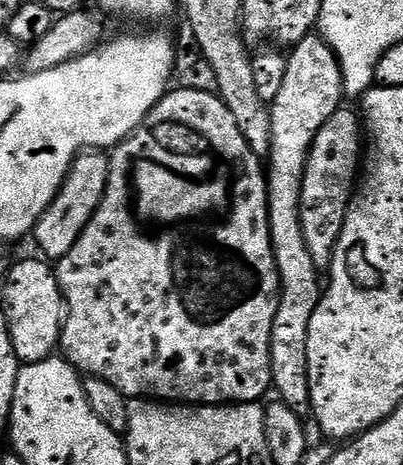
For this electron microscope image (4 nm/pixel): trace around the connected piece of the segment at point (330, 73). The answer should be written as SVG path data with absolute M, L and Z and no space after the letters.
M311 34L305 36L301 42L293 45L289 49L288 55L286 56L286 69L284 70L284 83L280 94L276 94L274 103L269 105L270 110L270 121L272 122L272 142L270 143L270 155L268 157L268 167L265 169L266 173L266 201L268 202L268 214L270 215L270 241L274 247L274 261L278 267L278 309L276 310L276 318L272 322L272 342L270 343L270 365L272 366L272 374L270 379L272 381L273 391L278 391L277 399L288 406L288 410L292 410L298 416L303 418L311 415L310 410L310 379L308 378L308 326L312 322L312 314L316 310L320 299L320 280L318 284L318 278L314 274L316 271L316 265L313 260L310 259L308 250L306 249L306 243L304 242L304 232L300 230L300 190L302 189L302 182L304 180L304 170L306 169L306 163L308 162L308 154L310 153L310 147L312 142L316 138L316 134L320 130L320 126L324 126L324 122L328 122L328 118L332 118L332 114L336 114L336 110L343 107L344 100L344 89L342 86L342 67L338 64L338 55L331 50L329 44L317 34Z

